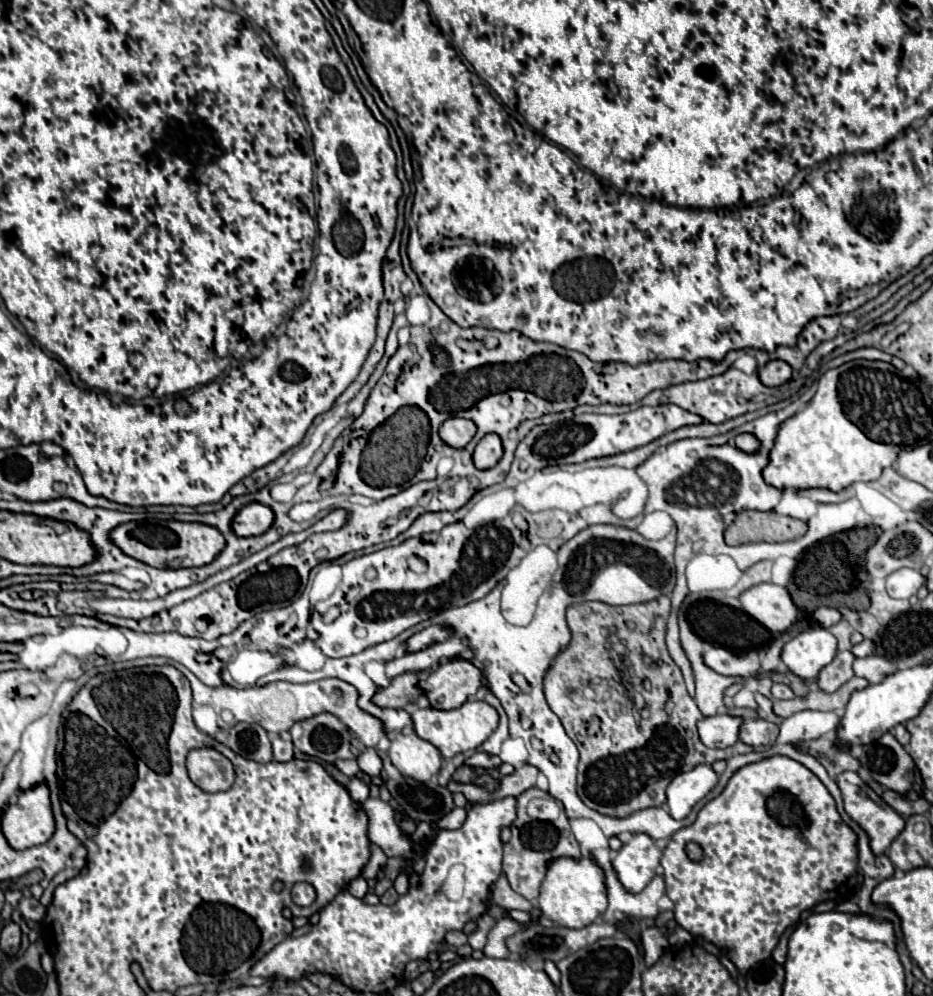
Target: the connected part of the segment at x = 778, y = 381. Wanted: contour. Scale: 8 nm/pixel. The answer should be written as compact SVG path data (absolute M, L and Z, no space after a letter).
M768 361L762 369L758 369L758 377L764 385L768 387L778 387L784 385L792 379L792 367L784 361Z

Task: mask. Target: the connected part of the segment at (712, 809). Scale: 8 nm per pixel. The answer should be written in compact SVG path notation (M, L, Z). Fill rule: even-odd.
M774 755L768 759L762 759L758 763L746 765L740 771L736 771L736 775L732 775L732 779L728 781L728 785L724 787L722 795L718 795L716 799L708 801L696 821L690 827L684 827L680 831L676 831L668 843L668 847L662 853L662 867L664 867L664 881L666 881L666 895L674 901L674 915L678 909L678 925L684 927L686 931L690 931L692 935L700 935L706 941L714 943L718 949L726 949L730 961L738 967L738 971L742 975L748 973L750 967L754 967L756 963L768 959L774 951L774 947L778 945L780 937L784 935L784 931L794 925L800 915L806 909L812 909L816 903L826 901L826 899L844 899L850 897L850 893L856 889L856 871L858 871L858 851L856 851L856 835L854 831L844 825L844 821L840 819L838 811L836 811L836 803L832 799L832 795L826 791L826 787L820 783L820 779L816 775L812 775L812 771L808 771L804 765L800 765L798 761L790 759L790 757L782 757L782 755ZM688 841L696 841L702 845L704 849L704 857L702 861L690 861L686 857L686 843Z

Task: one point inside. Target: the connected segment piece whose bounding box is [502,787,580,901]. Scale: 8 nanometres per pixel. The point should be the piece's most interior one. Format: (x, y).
(534, 845)

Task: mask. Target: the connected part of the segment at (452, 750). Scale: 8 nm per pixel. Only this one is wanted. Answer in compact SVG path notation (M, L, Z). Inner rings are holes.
M466 701L462 707L452 709L452 711L418 707L416 711L412 711L412 723L414 723L414 731L420 739L430 741L444 759L450 759L456 753L478 749L488 739L488 735L496 729L498 713L494 707L490 707L484 701Z

